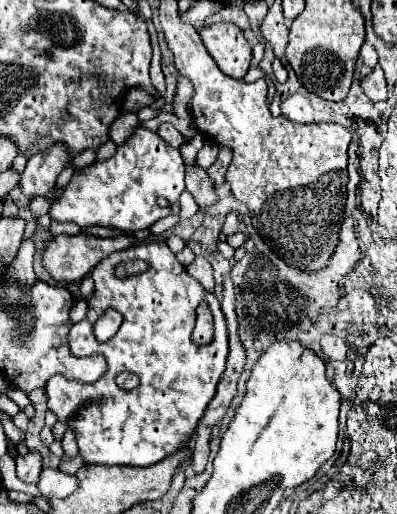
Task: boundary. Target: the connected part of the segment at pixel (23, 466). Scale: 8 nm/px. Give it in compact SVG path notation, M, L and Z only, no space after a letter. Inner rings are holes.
M29 451L25 457L17 455L17 477L25 483L37 483L41 473L41 455L37 451Z

